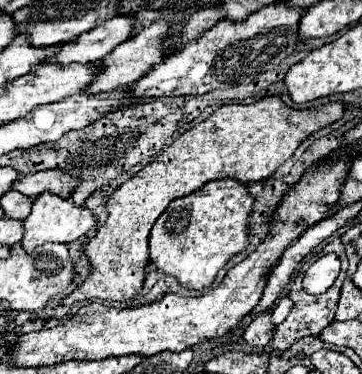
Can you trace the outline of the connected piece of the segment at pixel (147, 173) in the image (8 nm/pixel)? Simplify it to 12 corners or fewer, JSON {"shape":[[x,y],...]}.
{"shape":[[343,103],[223,105],[113,191],[61,301],[131,301],[149,231],[215,179],[259,183]]}

